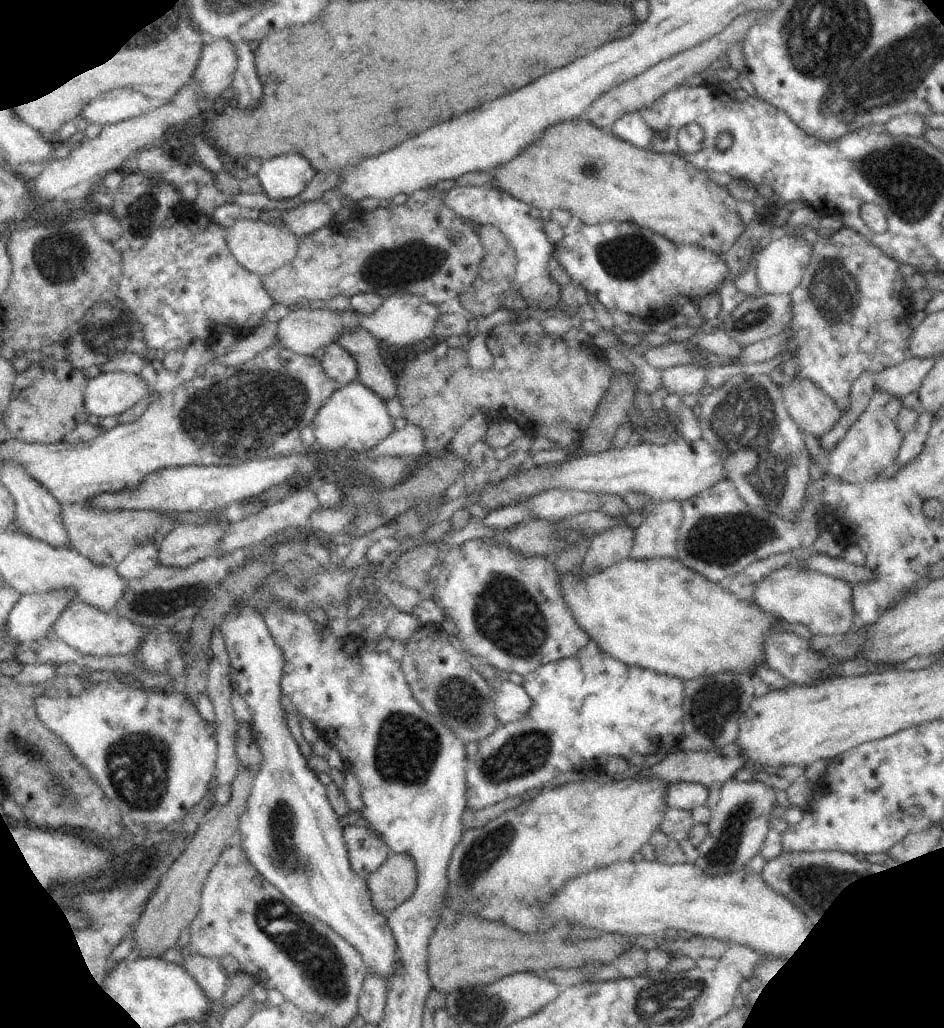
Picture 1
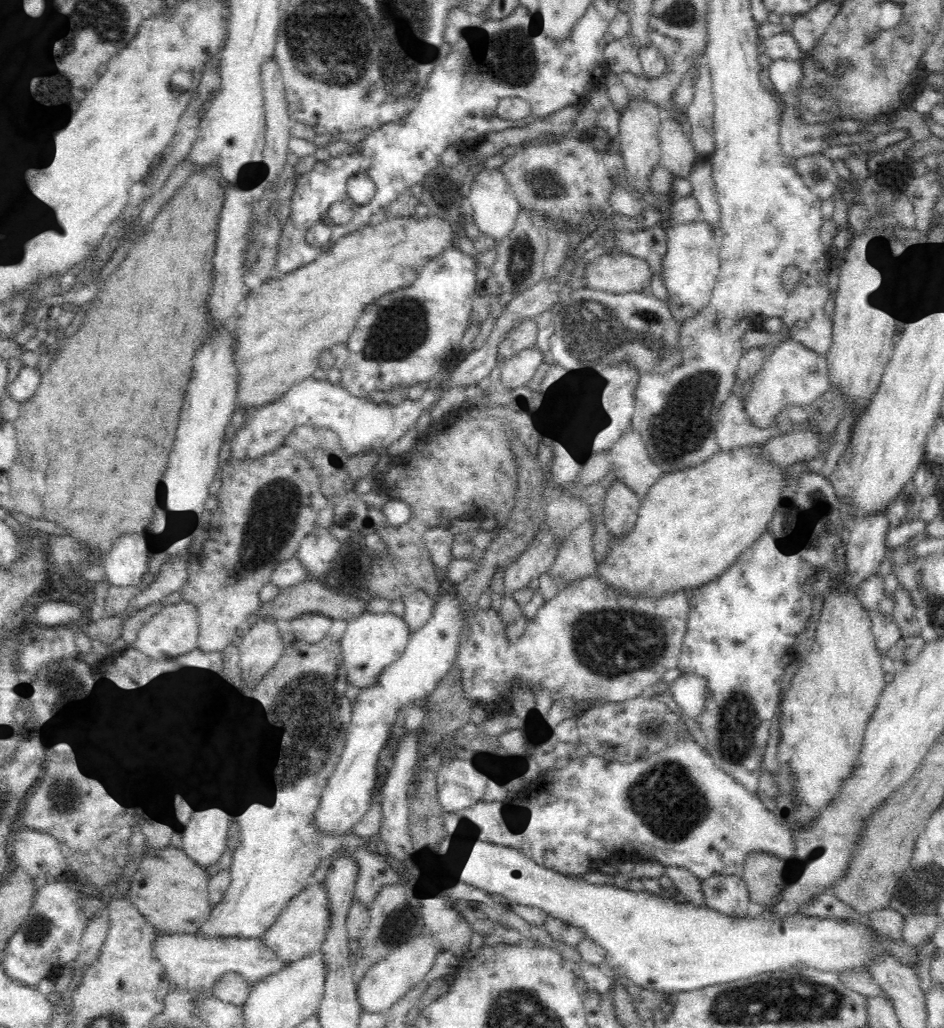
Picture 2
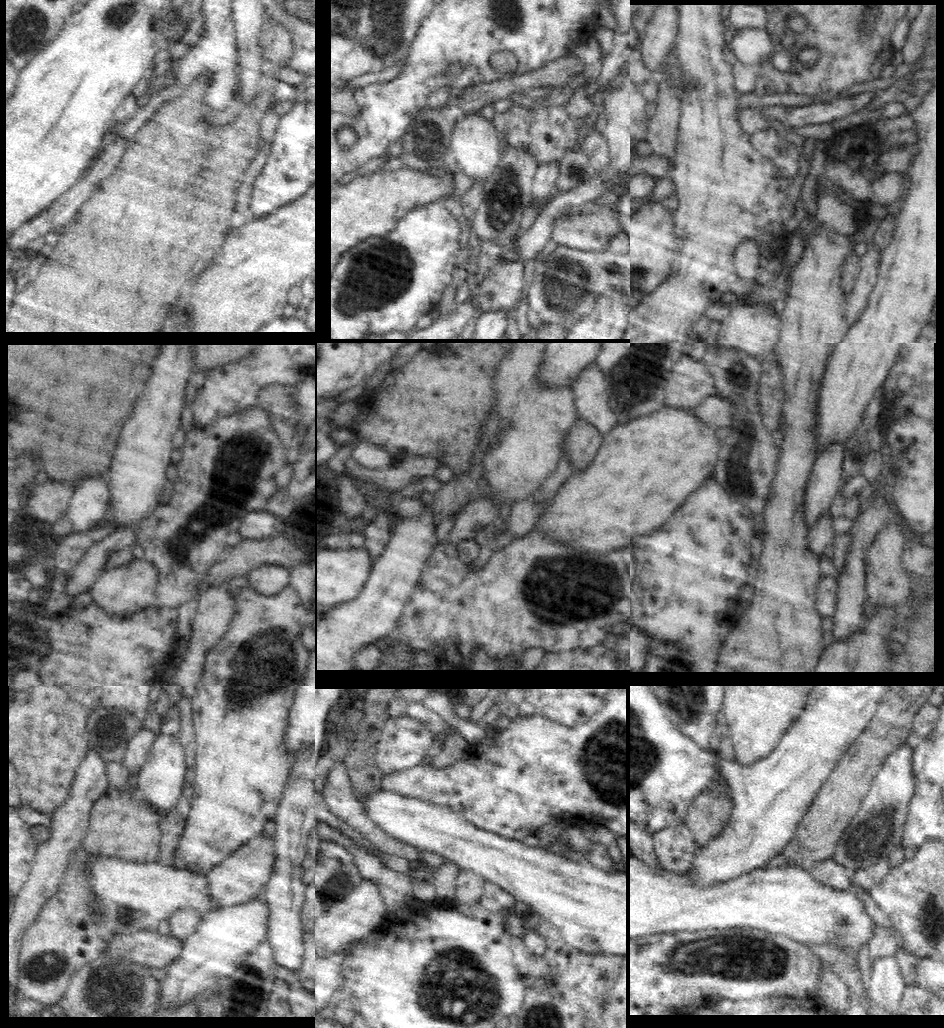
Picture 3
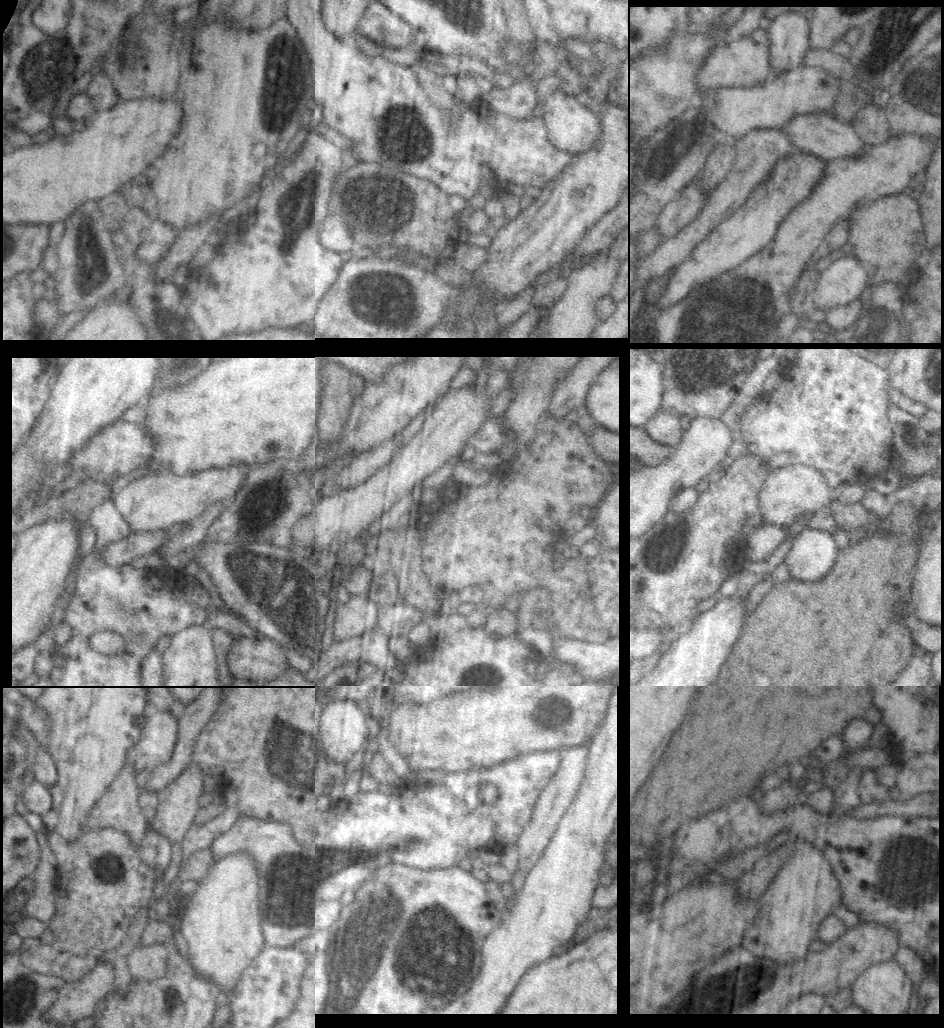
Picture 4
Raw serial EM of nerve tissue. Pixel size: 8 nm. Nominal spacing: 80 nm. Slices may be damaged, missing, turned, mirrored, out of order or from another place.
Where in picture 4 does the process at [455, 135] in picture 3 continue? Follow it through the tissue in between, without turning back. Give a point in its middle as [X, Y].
[343, 728]

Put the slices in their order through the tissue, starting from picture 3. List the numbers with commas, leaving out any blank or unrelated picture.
3, 2, 1, 4

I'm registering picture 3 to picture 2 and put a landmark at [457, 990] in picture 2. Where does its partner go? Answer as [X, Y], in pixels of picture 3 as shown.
[394, 948]

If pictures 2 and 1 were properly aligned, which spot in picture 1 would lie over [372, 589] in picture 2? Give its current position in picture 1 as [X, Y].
[405, 388]

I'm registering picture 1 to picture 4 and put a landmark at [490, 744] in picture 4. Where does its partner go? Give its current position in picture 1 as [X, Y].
[663, 175]

